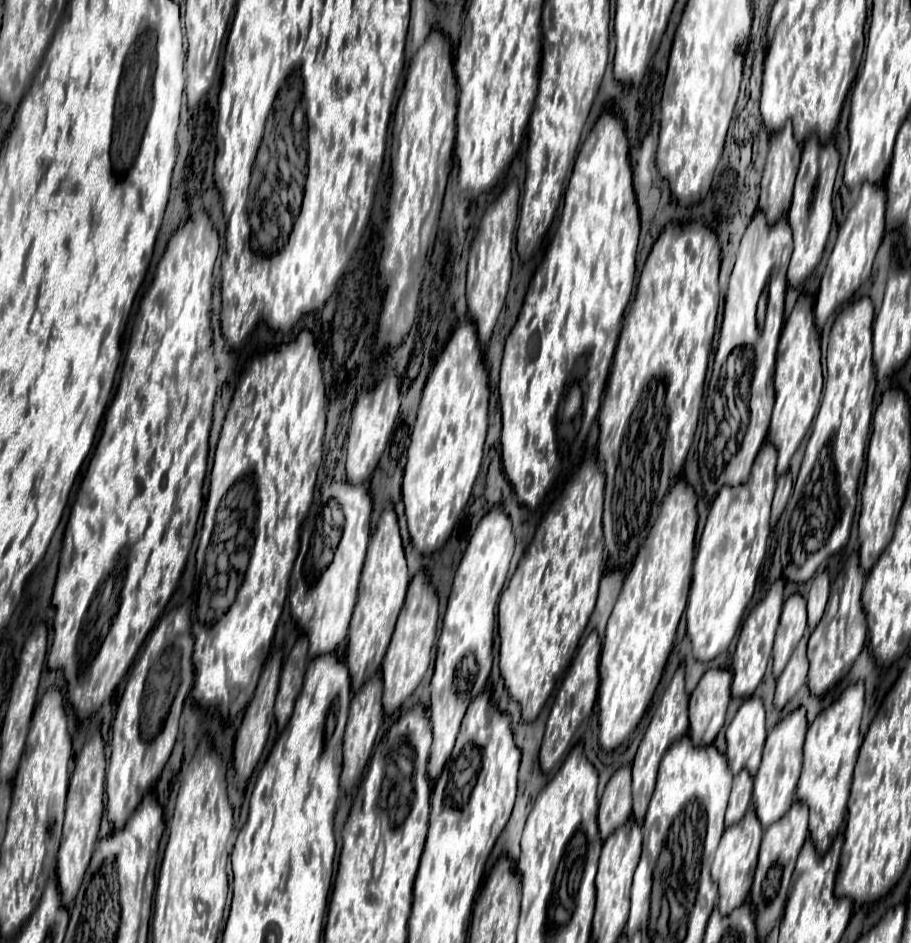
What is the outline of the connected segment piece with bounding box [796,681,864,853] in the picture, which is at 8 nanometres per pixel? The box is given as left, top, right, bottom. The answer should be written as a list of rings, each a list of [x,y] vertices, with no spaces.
[[[850,683],[830,707],[820,711],[810,723],[804,743],[804,765],[796,789],[796,799],[806,803],[810,809],[810,837],[824,853],[846,817],[846,803],[852,787],[852,771],[856,765],[858,749],[862,745],[860,721],[864,709],[864,683]]]

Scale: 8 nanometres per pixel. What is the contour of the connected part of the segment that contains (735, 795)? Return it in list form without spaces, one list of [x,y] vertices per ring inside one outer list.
[[[742,769],[738,775],[734,775],[732,781],[730,801],[726,809],[726,825],[732,825],[744,817],[750,797],[752,797],[752,777],[750,773],[746,773],[746,769]]]

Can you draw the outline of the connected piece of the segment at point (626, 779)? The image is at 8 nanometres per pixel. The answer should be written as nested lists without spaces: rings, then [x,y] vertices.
[[[620,767],[610,781],[606,783],[606,789],[600,797],[598,807],[598,825],[600,835],[606,839],[616,827],[624,825],[626,819],[632,813],[632,797],[630,797],[630,767]]]

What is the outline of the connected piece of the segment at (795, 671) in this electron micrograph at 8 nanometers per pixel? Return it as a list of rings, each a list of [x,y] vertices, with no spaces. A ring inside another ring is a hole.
[[[808,631],[804,633],[802,641],[796,645],[786,669],[778,677],[776,685],[776,695],[774,695],[774,707],[782,709],[786,701],[808,681],[808,657],[806,657],[806,641],[808,641]]]

